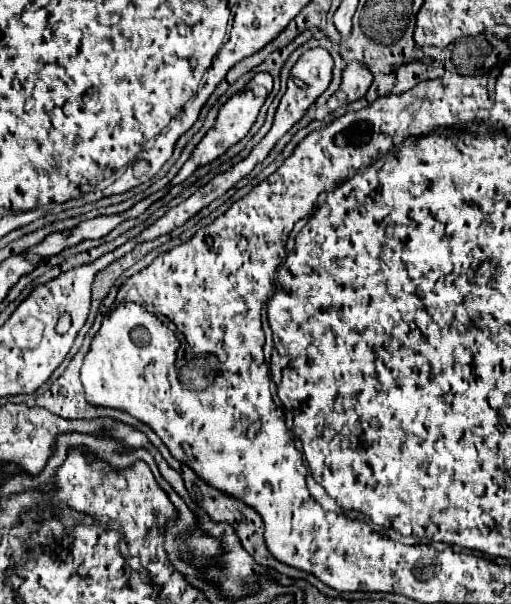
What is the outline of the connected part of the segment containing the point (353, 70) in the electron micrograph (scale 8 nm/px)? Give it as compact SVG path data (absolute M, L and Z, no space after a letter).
M349 62L343 70L343 82L341 82L337 94L333 94L327 102L329 112L335 112L341 102L349 104L349 102L363 98L369 86L371 86L371 72L365 66L361 66L359 62Z

